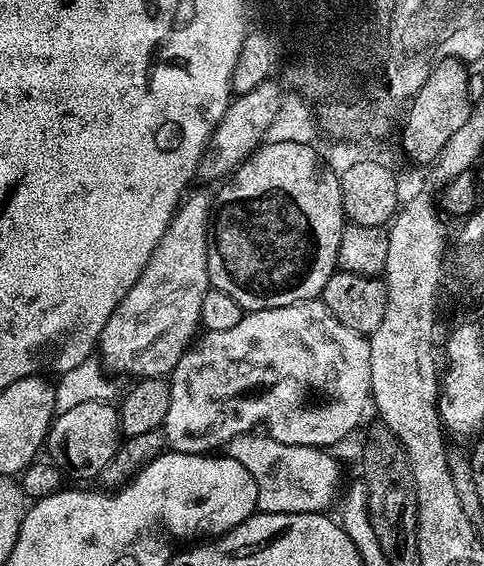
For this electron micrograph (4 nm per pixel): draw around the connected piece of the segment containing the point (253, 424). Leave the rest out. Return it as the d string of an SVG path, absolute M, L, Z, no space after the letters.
M322 298L306 299L293 305L274 307L264 311L249 311L244 314L241 321L233 329L221 329L200 334L184 351L181 361L171 370L169 382L171 396L169 397L169 413L165 413L162 425L163 438L166 446L175 451L180 451L183 457L199 457L204 453L211 453L214 447L226 448L231 439L238 435L246 435L262 428L266 434L285 445L313 446L331 449L334 443L339 443L363 419L371 397L371 374L369 373L369 345L368 336L349 329L349 325L341 325L337 317L333 317L331 310L324 305Z

